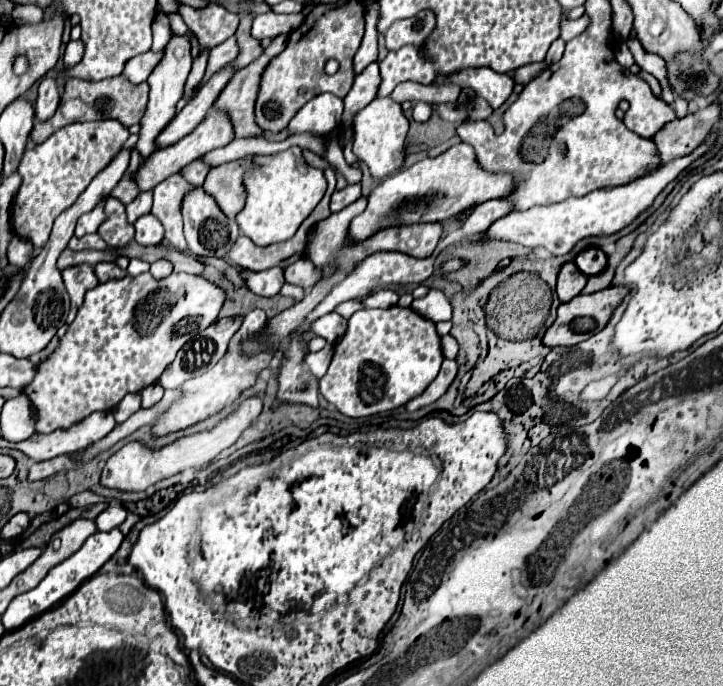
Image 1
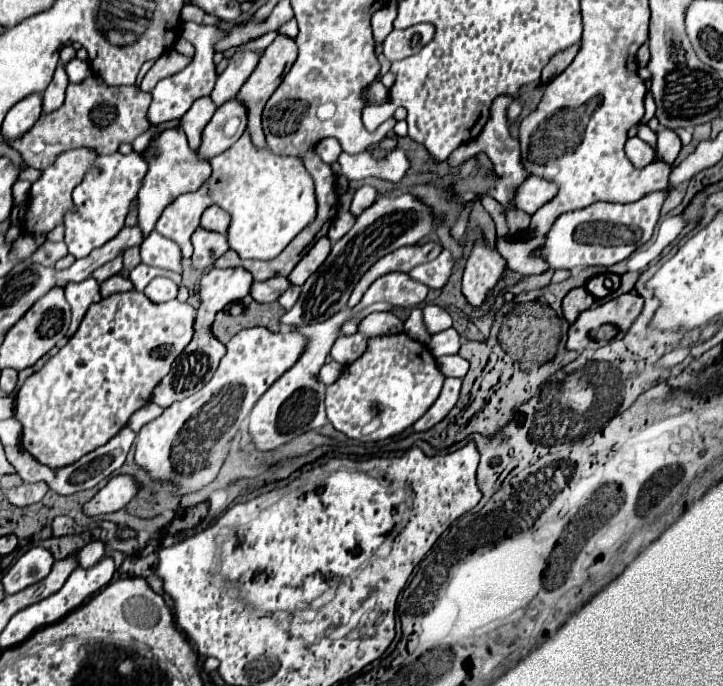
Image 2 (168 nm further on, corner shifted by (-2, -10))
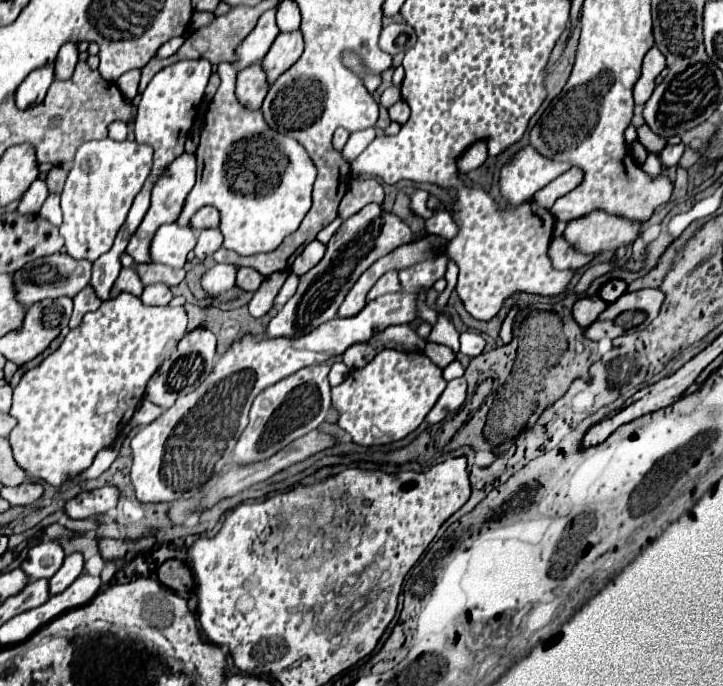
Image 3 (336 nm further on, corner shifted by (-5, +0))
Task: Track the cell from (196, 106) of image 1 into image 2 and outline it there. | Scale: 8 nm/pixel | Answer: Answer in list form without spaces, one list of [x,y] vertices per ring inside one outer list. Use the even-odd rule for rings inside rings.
[[[245,50],[245,52],[237,52],[229,66],[225,68],[225,72],[217,78],[217,84],[211,92],[211,100],[213,104],[219,108],[221,104],[225,104],[227,100],[235,98],[239,88],[245,84],[245,80],[251,76],[253,68],[257,66],[259,62],[259,56],[261,52],[251,52],[251,50]]]

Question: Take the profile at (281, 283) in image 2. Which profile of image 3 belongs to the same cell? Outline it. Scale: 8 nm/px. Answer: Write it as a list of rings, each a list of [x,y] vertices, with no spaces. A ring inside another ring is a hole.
[[[238,268],[238,272],[236,272],[236,286],[242,290],[248,290],[248,292],[256,292],[262,280],[264,278],[252,268]]]

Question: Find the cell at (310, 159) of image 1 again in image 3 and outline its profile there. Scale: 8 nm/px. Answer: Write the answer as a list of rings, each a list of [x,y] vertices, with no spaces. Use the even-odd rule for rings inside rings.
[[[300,30],[278,34],[272,48],[268,50],[268,54],[262,60],[262,66],[268,74],[270,84],[302,56],[302,50],[304,50],[304,40],[302,40]]]

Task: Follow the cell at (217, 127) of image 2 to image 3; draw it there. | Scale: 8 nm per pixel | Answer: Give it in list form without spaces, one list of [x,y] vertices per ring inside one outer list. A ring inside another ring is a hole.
[[[260,62],[244,68],[238,72],[238,82],[236,82],[236,96],[240,104],[246,108],[260,108],[262,100],[268,92],[268,78]]]

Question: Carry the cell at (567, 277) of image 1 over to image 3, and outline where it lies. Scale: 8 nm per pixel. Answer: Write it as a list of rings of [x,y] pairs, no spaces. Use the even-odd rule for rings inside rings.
[[[582,296],[574,304],[574,320],[580,324],[580,328],[588,328],[604,310],[606,302],[602,302],[600,296]]]

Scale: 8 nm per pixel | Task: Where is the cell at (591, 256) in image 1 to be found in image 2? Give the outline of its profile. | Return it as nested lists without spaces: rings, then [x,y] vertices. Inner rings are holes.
[[[597,274],[587,280],[585,288],[595,296],[595,298],[605,298],[613,290],[619,288],[619,276],[617,274]]]

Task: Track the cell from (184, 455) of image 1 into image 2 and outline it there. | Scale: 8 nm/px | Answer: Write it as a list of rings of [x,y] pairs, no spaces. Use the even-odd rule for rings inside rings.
[[[119,474],[113,476],[85,506],[85,514],[89,516],[99,516],[99,514],[107,514],[107,512],[115,512],[125,508],[135,496],[137,490],[141,490],[141,484],[127,474]]]

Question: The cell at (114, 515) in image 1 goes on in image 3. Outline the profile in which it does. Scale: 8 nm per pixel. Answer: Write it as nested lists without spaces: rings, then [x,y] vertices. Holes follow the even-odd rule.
[[[82,554],[66,556],[62,568],[50,578],[50,596],[64,592],[64,590],[66,590],[66,588],[80,576],[82,566],[84,566],[84,558],[82,558]]]

